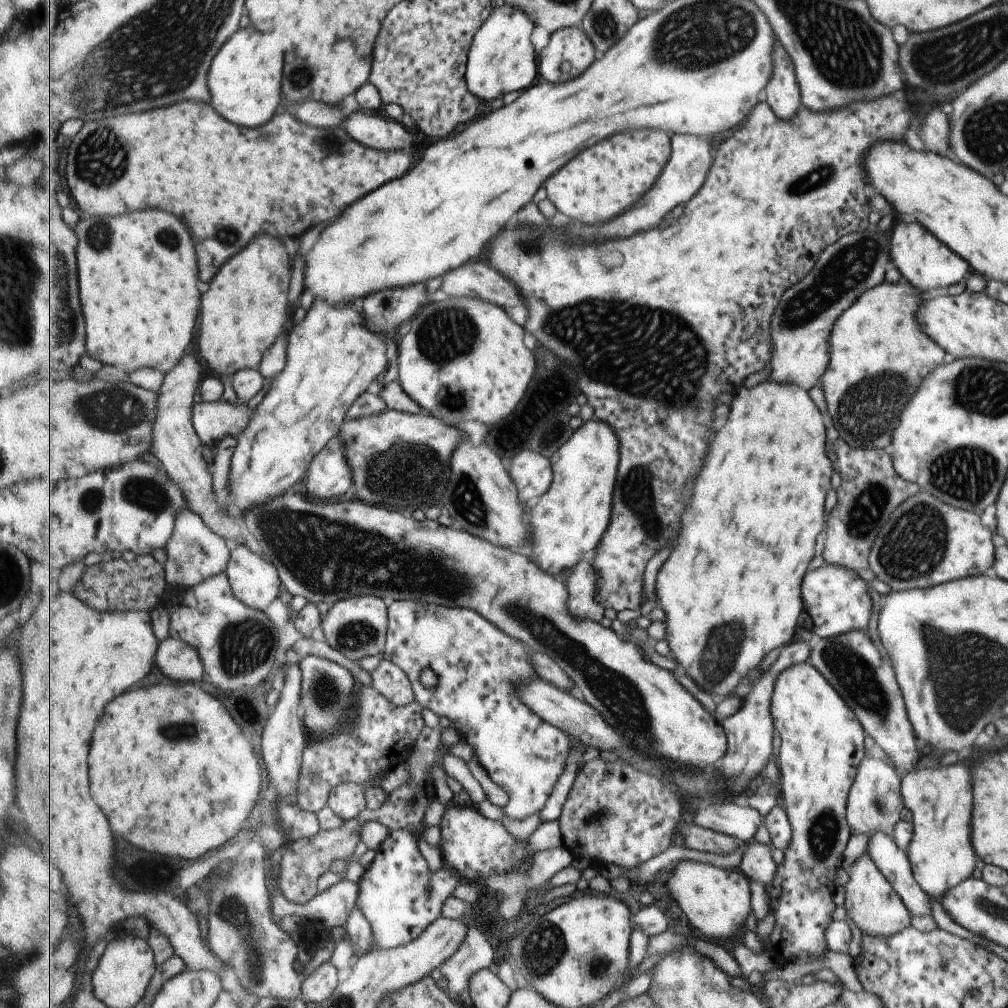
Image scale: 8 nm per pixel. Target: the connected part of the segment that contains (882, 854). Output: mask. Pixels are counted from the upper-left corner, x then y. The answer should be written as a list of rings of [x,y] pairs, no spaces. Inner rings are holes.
[[[872,833],[864,846],[883,878],[895,889],[905,908],[915,916],[931,915],[928,896],[915,882],[906,853],[883,833]]]

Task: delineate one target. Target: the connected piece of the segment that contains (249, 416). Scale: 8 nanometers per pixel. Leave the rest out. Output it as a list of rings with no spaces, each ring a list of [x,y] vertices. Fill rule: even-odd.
[[[201,400],[194,404],[194,427],[205,445],[216,445],[232,436],[238,440],[239,436],[250,426],[257,412],[257,406],[251,408],[249,404],[239,400],[228,402]]]

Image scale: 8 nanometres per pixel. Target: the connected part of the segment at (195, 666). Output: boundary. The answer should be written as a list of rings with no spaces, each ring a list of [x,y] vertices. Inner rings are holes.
[[[169,637],[161,641],[155,658],[161,672],[173,680],[199,682],[205,669],[198,650],[185,641]]]

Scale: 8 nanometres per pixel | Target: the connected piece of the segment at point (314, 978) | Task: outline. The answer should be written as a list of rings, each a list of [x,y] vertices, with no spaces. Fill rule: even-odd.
[[[325,961],[319,965],[302,982],[303,996],[312,1006],[327,1000],[340,985],[339,970],[333,961]]]

